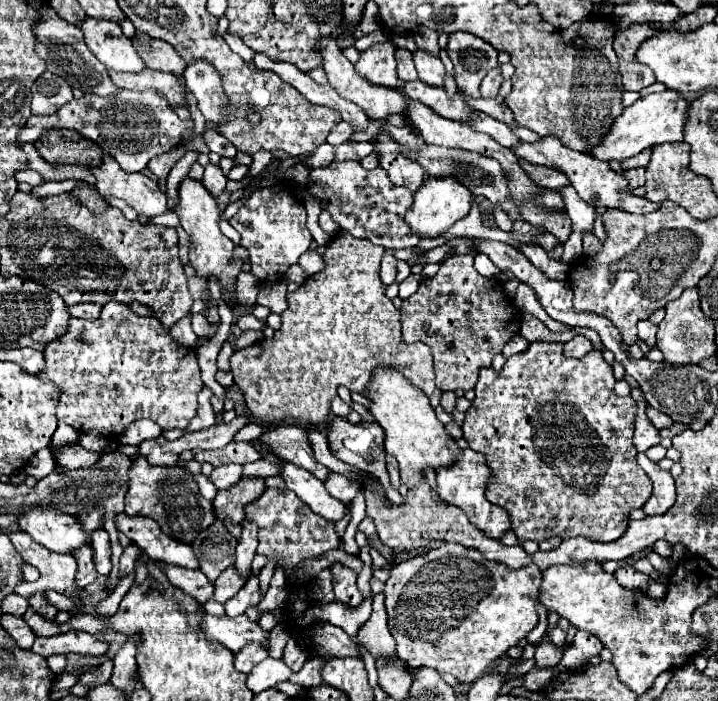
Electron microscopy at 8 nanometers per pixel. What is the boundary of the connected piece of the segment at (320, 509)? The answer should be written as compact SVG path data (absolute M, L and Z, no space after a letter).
M285 461L281 477L287 483L287 489L297 493L297 497L307 503L317 515L329 519L331 523L337 523L345 515L345 505L331 497L323 485L323 481L315 479L309 471Z

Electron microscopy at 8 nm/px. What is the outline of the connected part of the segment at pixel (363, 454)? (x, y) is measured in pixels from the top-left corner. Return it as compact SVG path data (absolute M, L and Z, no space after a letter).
M333 417L327 425L327 441L329 441L329 449L331 453L341 459L343 463L351 465L353 469L357 471L365 471L365 473L371 473L373 477L377 477L383 485L383 489L391 489L391 483L389 483L389 475L387 475L387 469L385 469L385 447L383 447L383 441L385 441L385 435L381 431L381 427L373 421L373 423L349 423L345 417Z

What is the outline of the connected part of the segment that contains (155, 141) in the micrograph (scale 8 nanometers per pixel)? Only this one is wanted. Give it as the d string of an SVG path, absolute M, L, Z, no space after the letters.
M121 89L117 95L99 97L85 93L81 99L73 99L53 115L31 115L31 125L19 131L19 143L35 143L49 129L73 129L85 139L97 143L103 153L113 155L127 173L137 173L147 163L177 147L181 139L193 129L193 119L179 119L169 101L157 91L129 91Z

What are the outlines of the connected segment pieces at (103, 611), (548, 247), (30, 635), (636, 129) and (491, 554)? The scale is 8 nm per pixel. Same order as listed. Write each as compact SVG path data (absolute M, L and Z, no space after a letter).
M131 573L131 575L127 575L125 579L121 579L121 583L117 585L117 589L115 589L107 599L103 599L103 601L97 605L97 615L99 615L99 617L109 617L109 615L113 615L113 613L117 611L121 599L125 597L127 589L129 589L131 583L133 583L133 577L135 577L135 575Z
M550 233L539 234L533 237L534 242L542 247L546 252L549 252L555 248L557 243L561 243L556 237Z
M3 615L1 617L1 627L5 627L5 631L17 641L17 645L21 649L31 649L33 641L35 641L35 633L31 631L31 627L21 617Z
M665 89L663 93L651 93L645 95L641 99L637 99L631 107L623 109L623 115L615 119L611 131L607 133L607 137L603 139L603 143L599 147L595 147L591 153L597 159L603 161L623 161L627 157L633 157L637 153L641 153L647 147L653 145L661 145L661 143L675 143L683 139L683 125L687 121L687 109L689 109L689 101L671 89Z
M421 479L421 483L417 487L407 491L401 505L393 505L387 499L381 499L381 495L373 493L369 487L365 487L365 501L367 501L367 515L375 519L379 541L383 545L387 545L391 551L405 553L405 551L415 551L415 549L427 549L431 541L455 541L455 543L467 545L471 549L477 549L487 559L505 563L511 569L519 569L533 561L533 557L527 555L521 545L505 547L497 539L489 539L481 531L477 531L477 527L473 527L469 523L469 519L457 507L453 507L441 499L435 499L433 489L429 487L429 483L425 479Z

